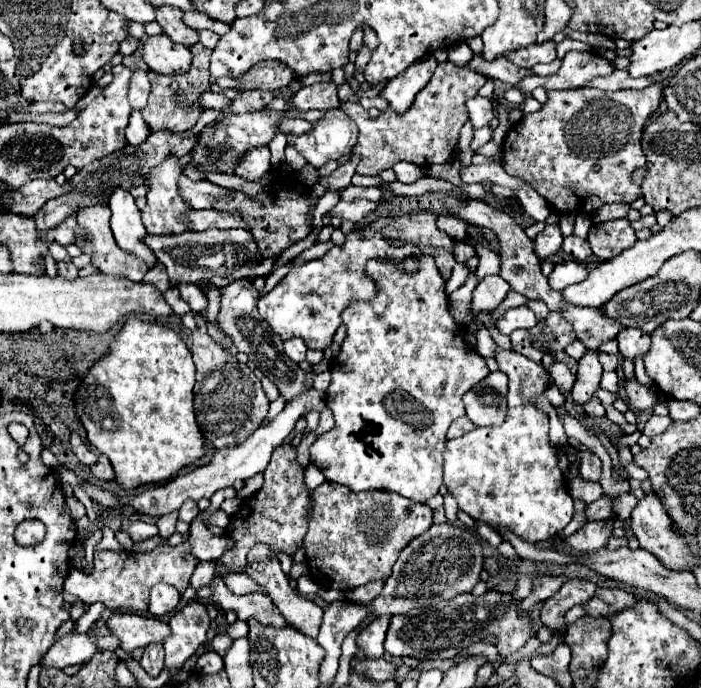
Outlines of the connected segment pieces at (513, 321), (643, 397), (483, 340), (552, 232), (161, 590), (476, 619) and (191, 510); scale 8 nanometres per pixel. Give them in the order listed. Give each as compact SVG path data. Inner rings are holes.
M514 307L508 309L496 323L502 335L510 335L516 329L530 329L536 325L536 315L528 307Z
M628 381L626 383L626 395L630 399L630 405L634 409L652 409L658 401L658 395L650 393L646 387L638 385L636 381Z
M482 327L476 335L476 351L480 351L482 357L492 357L496 353L498 345L494 343L494 339L488 335L488 329Z
M548 223L544 227L544 231L540 231L534 239L534 251L536 255L542 259L542 257L548 257L548 255L554 255L556 251L560 251L562 247L562 231L560 231L560 225L558 223Z
M156 583L150 591L150 603L148 603L148 613L156 615L156 617L162 617L162 615L168 615L176 609L180 601L180 591L172 585L166 585L166 583Z
M486 591L480 597L472 593L458 595L450 601L440 601L424 609L412 609L404 615L392 617L392 623L386 633L384 649L392 657L412 657L418 661L426 659L450 659L464 651L466 643L476 643L488 635L496 637L496 649L500 657L508 659L518 649L526 645L530 637L536 635L532 619L528 613L520 613L520 603L514 601L510 593Z
M188 499L182 507L180 507L180 521L186 521L186 523L190 523L196 515L198 515L198 505L196 505L196 501L192 501L192 499Z

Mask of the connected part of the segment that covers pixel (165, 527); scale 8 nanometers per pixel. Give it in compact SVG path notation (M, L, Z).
M168 513L168 515L162 515L158 519L158 529L160 529L160 535L162 537L170 537L174 531L176 531L176 521L178 521L178 513Z

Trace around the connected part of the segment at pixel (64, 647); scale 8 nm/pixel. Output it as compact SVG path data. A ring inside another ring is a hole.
M66 635L60 641L56 641L48 653L40 659L40 663L44 667L56 667L56 669L64 669L68 665L84 665L88 663L96 653L102 651L110 651L108 643L104 637L98 637L98 641L94 643L88 635Z

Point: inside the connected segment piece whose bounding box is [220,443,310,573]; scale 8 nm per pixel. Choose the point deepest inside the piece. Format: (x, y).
(276, 515)

